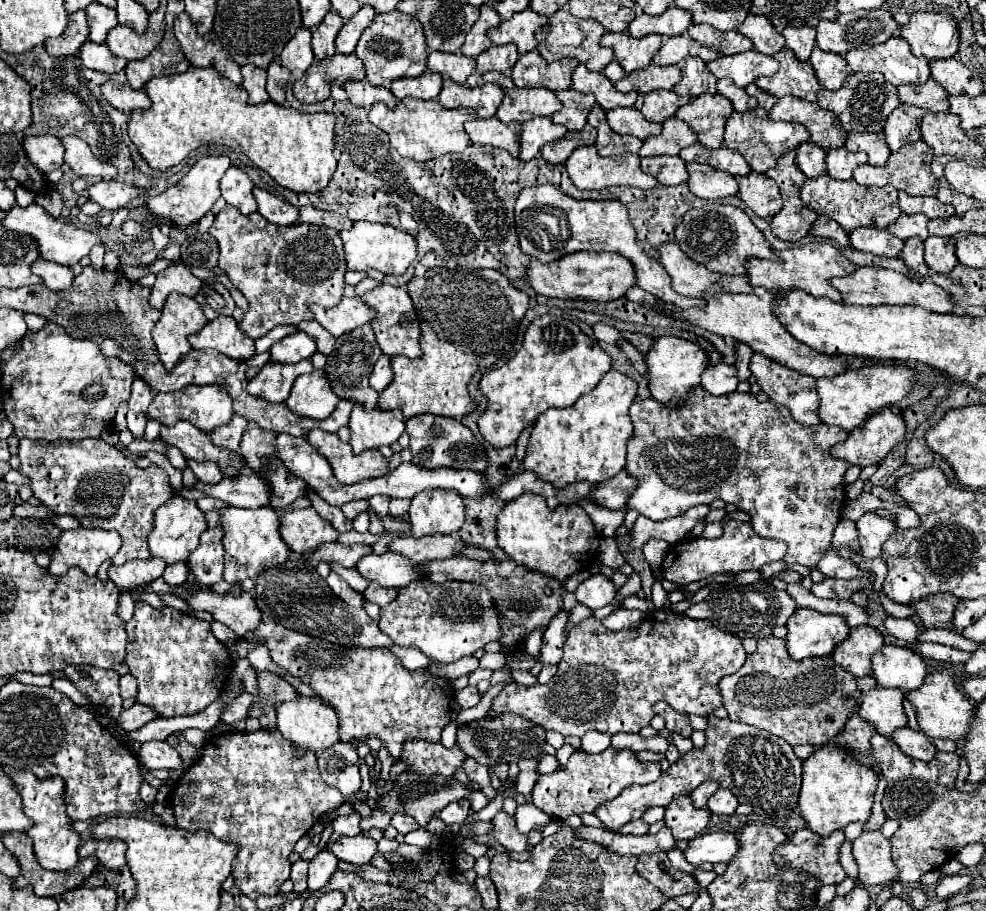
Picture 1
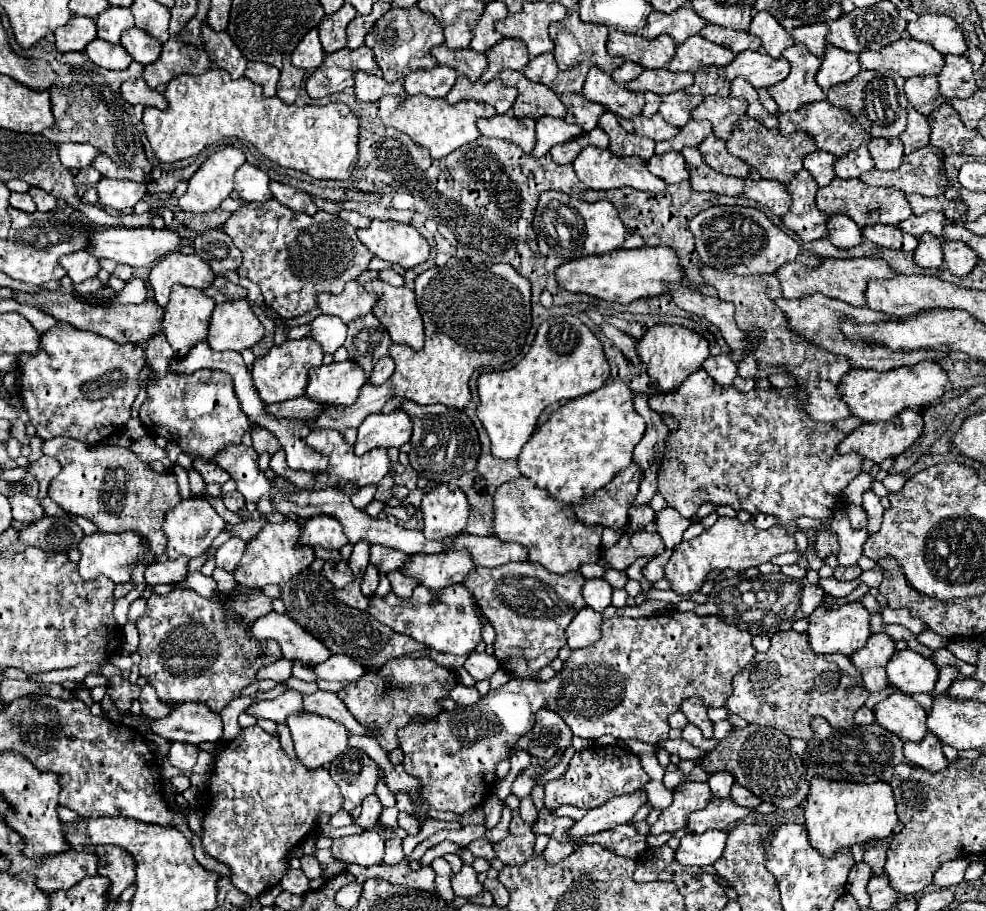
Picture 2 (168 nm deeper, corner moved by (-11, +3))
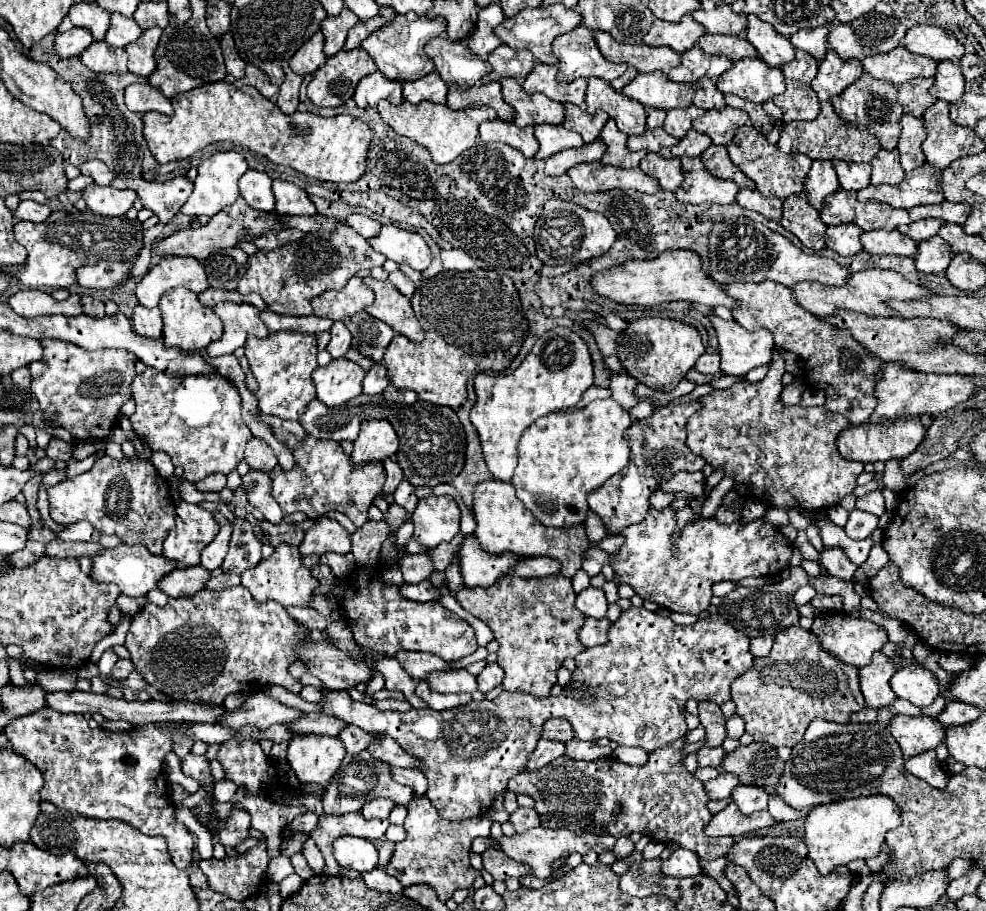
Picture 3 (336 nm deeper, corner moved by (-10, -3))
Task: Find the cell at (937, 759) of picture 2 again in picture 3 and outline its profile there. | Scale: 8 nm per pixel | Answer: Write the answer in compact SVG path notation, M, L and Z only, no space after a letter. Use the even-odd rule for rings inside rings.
M924 751L922 755L914 755L906 761L906 771L918 779L924 779L936 789L944 789L948 781L948 773L942 763L936 759L934 751Z

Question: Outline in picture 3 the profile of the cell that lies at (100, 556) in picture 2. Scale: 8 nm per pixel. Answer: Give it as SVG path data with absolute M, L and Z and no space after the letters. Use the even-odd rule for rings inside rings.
M118 545L114 549L104 549L98 555L94 555L92 559L92 569L90 569L90 577L98 583L114 583L120 587L120 591L128 597L140 597L146 595L150 589L156 587L156 583L170 573L176 567L174 561L162 557L162 555L154 555L150 553L146 547L142 545Z

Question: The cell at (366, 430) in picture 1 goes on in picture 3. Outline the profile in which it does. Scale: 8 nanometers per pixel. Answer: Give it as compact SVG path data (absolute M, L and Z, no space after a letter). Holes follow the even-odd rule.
M368 419L360 423L358 439L354 441L352 463L384 461L398 451L398 435L390 421L386 419Z

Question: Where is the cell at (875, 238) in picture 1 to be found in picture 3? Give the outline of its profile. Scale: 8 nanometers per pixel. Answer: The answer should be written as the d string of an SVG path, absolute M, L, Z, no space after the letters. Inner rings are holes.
M868 231L860 235L864 251L872 255L900 255L900 257L914 257L916 253L916 243L908 237L902 235L900 231Z

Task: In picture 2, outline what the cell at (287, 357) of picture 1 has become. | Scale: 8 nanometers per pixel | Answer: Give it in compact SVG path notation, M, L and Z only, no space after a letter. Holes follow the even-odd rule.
M319 315L311 323L309 337L313 337L325 353L335 353L345 343L347 325L335 315Z

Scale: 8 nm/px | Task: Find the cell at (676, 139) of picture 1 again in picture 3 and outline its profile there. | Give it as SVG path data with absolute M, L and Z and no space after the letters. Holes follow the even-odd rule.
M690 129L678 145L674 147L664 147L662 151L658 151L658 155L662 157L682 157L682 155L688 155L688 157L694 157L694 155L702 155L704 149L708 149L712 145L712 139L708 135L702 135L700 131L694 131Z

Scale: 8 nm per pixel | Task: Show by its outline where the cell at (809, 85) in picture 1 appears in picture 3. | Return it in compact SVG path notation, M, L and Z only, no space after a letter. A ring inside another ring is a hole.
M796 49L796 57L790 63L782 65L786 77L786 91L774 97L774 103L784 111L782 121L812 121L820 113L820 103L810 87L810 81L816 77L818 61L812 59L806 51Z

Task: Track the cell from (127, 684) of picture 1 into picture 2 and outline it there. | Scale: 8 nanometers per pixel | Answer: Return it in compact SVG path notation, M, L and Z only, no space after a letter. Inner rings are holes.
M145 685L145 687L143 687L139 701L141 701L141 713L143 713L145 717L153 719L153 721L155 721L155 719L163 719L163 717L169 715L169 705L163 703L163 701L157 697L157 693L155 693L155 689L153 689L151 685Z

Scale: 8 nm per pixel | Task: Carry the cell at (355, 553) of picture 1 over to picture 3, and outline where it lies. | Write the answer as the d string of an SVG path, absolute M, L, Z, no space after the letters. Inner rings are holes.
M426 553L402 557L402 559L398 559L398 565L400 565L402 577L406 583L420 583L420 581L428 579L428 575L434 571Z

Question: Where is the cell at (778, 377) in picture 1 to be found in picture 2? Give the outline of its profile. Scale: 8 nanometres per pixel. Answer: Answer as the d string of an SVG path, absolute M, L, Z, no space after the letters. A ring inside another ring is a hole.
M703 267L701 273L709 281L709 285L717 289L719 299L735 305L737 309L735 321L739 321L743 329L763 329L763 333L759 333L759 349L755 351L755 359L759 367L765 369L771 365L787 365L787 371L795 371L793 377L797 379L797 387L805 389L809 395L807 403L801 403L801 407L807 409L807 413L815 421L833 423L833 421L851 417L851 409L847 407L847 403L841 399L841 393L839 393L839 383L851 371L851 363L847 361L847 357L837 357L817 345L811 345L807 339L803 339L789 327L789 319L775 305L775 301L783 297L781 283L775 275L741 277L741 275L723 273L711 267Z

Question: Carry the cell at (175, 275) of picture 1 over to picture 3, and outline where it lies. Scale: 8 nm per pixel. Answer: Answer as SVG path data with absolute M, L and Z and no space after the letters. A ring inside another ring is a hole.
M162 257L136 285L136 297L140 305L152 309L158 307L164 291L174 287L186 287L194 293L208 289L204 267L194 257Z

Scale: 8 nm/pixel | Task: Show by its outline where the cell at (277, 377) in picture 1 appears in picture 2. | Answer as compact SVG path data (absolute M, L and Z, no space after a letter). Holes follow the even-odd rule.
M311 337L287 339L283 345L271 347L261 359L255 359L253 371L251 371L259 397L269 405L269 403L279 403L279 401L287 401L287 399L305 395L309 369L321 365L323 355L325 355L323 349L319 349L317 341Z

